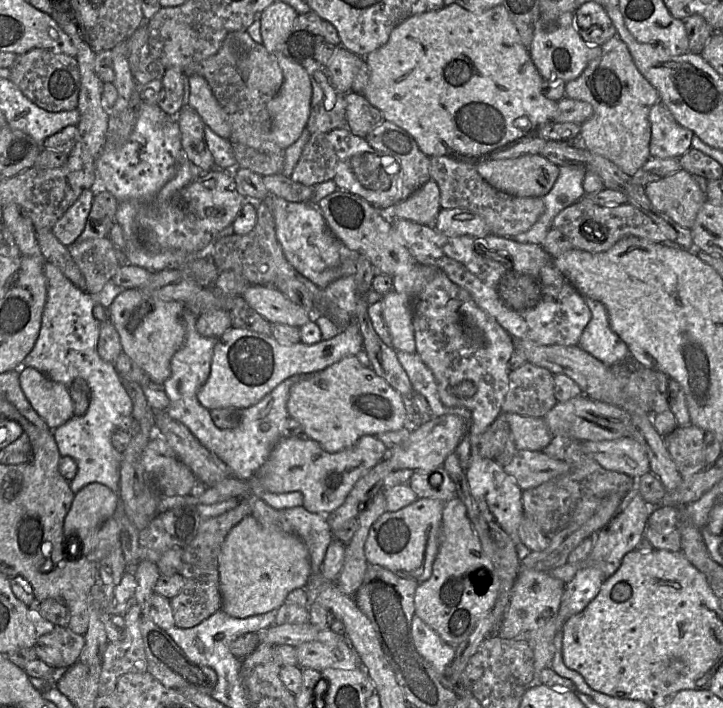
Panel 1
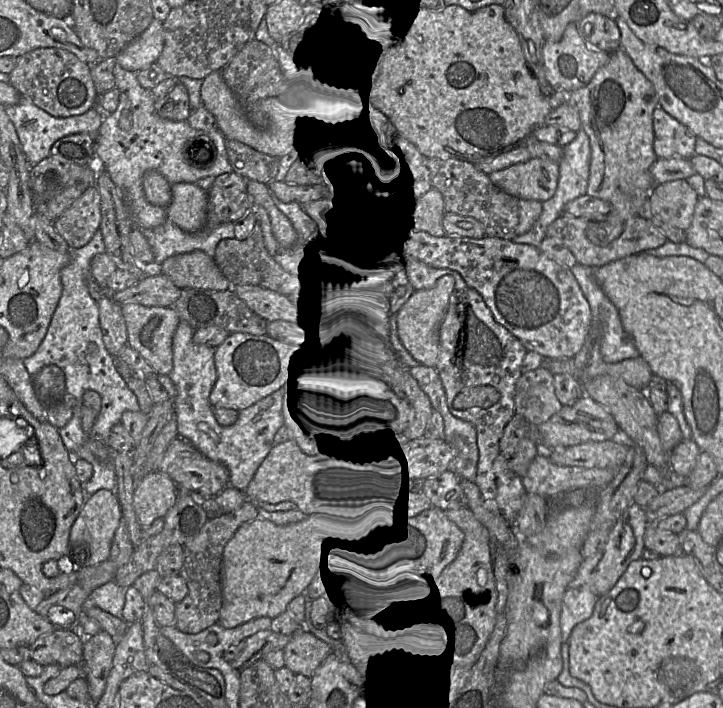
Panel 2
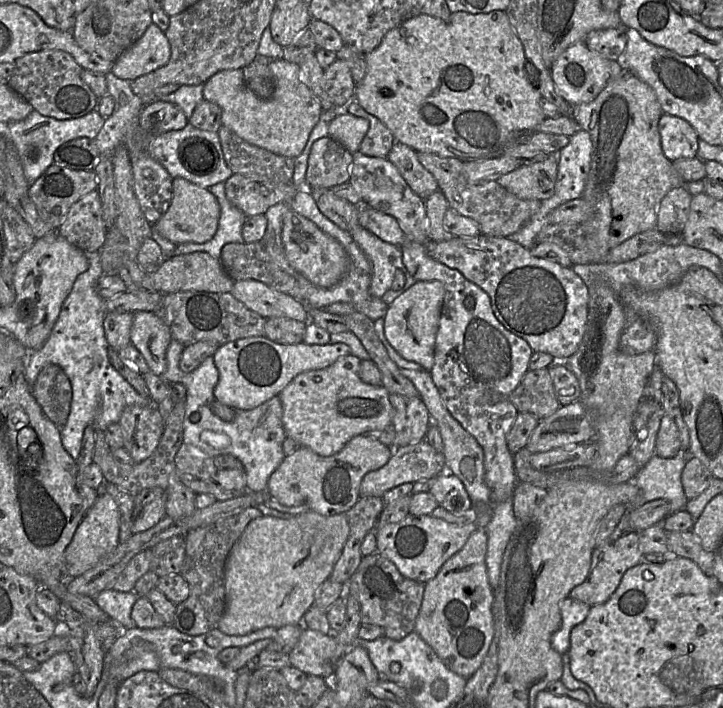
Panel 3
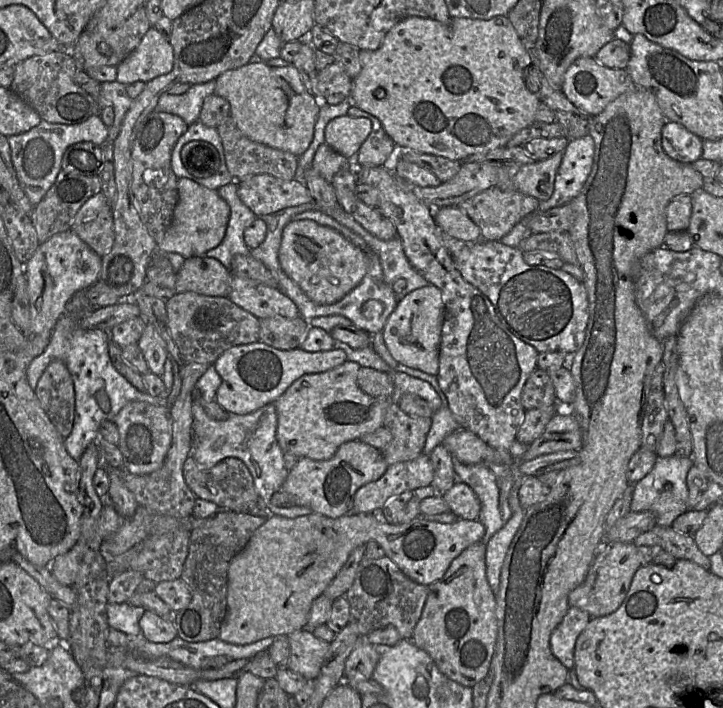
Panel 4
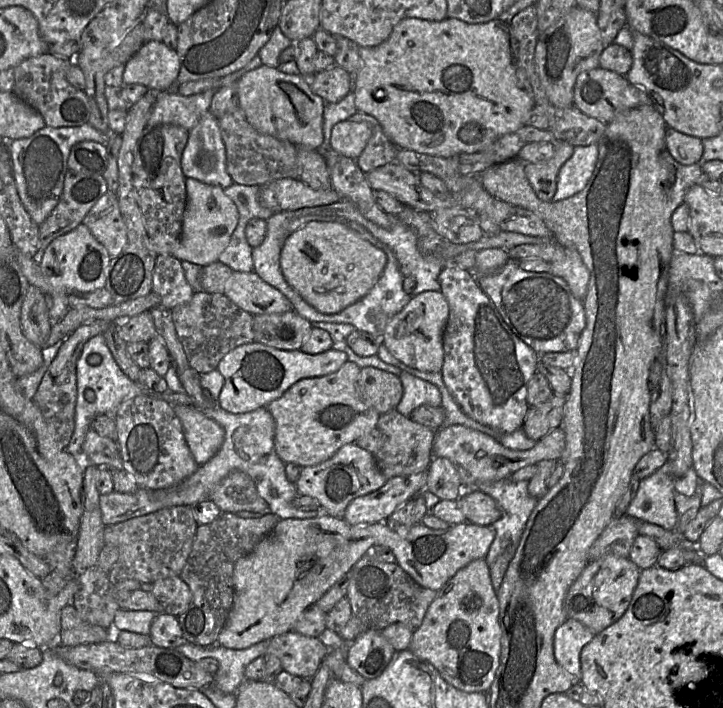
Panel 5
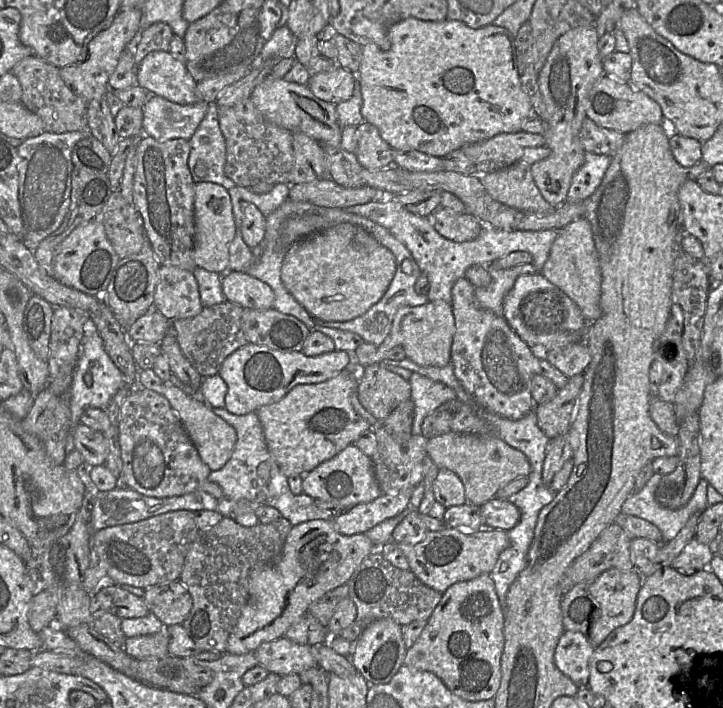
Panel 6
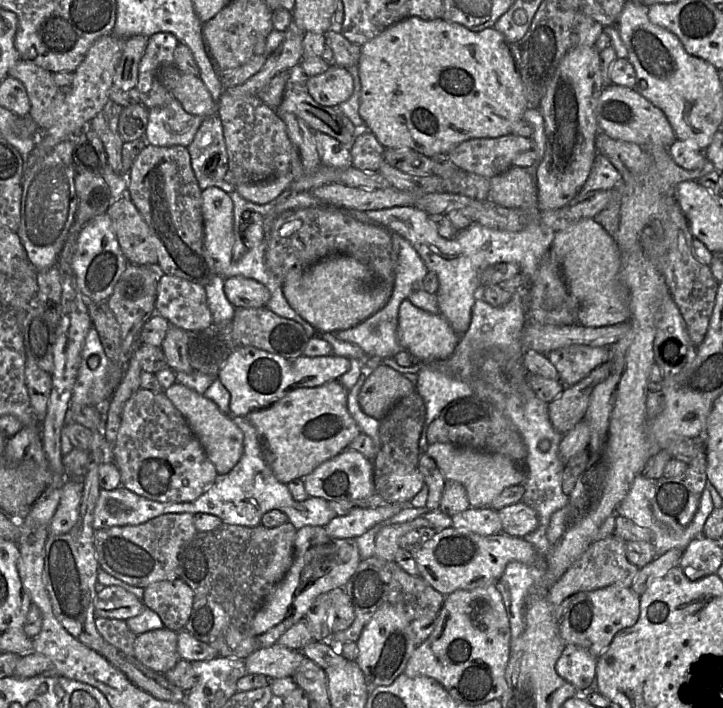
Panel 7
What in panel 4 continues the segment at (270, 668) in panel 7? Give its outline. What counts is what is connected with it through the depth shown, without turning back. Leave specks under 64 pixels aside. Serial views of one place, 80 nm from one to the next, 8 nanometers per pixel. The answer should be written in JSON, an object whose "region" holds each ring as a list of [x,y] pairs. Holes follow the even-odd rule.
{"region":[[[300,629],[288,635],[290,655],[286,667],[307,679],[316,679],[330,649],[330,643]]]}

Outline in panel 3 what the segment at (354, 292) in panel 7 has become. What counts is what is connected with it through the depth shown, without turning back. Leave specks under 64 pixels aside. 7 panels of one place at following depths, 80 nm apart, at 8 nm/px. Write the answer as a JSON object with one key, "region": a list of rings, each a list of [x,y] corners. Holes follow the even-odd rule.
{"region":[[[288,207],[283,216],[282,244],[290,266],[313,285],[329,288],[340,281],[349,266],[343,246],[307,218]]]}

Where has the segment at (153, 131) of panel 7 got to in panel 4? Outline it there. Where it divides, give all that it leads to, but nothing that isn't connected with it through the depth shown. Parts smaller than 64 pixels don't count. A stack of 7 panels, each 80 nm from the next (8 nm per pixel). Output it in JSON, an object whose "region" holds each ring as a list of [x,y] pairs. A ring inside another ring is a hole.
{"region":[[[216,82],[194,84],[181,95],[163,93],[155,108],[157,112],[166,112],[181,117],[187,125],[199,121],[199,115],[206,97],[214,94]]]}

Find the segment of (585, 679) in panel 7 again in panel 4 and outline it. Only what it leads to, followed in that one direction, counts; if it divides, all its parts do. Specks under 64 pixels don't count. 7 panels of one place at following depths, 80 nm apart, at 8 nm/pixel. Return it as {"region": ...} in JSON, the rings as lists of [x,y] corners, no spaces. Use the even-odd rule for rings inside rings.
{"region":[[[569,607],[560,624],[552,632],[550,647],[553,655],[567,669],[574,669],[576,640],[587,627],[591,616],[576,607]]]}

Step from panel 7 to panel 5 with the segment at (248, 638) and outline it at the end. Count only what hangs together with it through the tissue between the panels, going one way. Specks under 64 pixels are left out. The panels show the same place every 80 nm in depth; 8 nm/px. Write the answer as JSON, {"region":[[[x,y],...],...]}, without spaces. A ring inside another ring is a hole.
{"region":[[[222,512],[209,524],[198,525],[193,545],[180,578],[188,585],[192,601],[185,612],[177,617],[186,640],[198,646],[218,643],[233,604],[233,570],[237,560],[248,555],[268,535],[280,518],[271,513],[258,518],[242,518],[236,513]]]}

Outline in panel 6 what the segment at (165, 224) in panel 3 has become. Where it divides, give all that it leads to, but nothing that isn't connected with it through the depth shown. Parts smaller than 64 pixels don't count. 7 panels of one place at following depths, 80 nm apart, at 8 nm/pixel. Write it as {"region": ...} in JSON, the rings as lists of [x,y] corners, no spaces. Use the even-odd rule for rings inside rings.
{"region":[[[196,182],[194,189],[194,262],[210,272],[226,274],[230,271],[229,246],[236,231],[230,195],[223,186],[210,182]]]}

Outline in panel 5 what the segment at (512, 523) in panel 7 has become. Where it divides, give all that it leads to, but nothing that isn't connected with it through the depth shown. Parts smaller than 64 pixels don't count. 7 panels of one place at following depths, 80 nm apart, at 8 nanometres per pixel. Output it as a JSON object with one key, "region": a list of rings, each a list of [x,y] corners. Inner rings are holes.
{"region":[[[476,489],[464,490],[456,502],[469,523],[490,526],[502,516],[496,501]]]}

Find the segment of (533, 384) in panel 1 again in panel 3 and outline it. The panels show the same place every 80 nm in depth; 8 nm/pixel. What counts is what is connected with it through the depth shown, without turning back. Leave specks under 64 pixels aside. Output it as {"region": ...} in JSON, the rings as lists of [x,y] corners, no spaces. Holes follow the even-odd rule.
{"region":[[[549,368],[528,370],[510,400],[519,413],[534,414],[540,421],[554,414],[561,406]]]}

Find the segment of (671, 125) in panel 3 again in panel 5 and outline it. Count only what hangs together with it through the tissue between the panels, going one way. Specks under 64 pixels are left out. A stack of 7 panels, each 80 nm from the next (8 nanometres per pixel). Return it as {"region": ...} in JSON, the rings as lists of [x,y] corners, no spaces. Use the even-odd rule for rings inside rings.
{"region":[[[667,127],[665,143],[671,156],[680,164],[693,165],[703,162],[702,139]]]}

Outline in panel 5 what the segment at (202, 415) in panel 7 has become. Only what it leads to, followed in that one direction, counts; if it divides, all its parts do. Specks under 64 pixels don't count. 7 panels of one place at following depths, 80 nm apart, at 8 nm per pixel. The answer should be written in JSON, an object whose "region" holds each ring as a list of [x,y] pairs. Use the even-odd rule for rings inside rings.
{"region":[[[192,404],[174,405],[173,410],[182,424],[192,456],[198,465],[205,464],[219,451],[224,441],[224,429]]]}

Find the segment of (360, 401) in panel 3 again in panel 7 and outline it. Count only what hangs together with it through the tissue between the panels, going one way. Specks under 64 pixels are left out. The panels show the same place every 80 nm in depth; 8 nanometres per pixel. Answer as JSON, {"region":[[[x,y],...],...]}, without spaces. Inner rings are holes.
{"region":[[[333,380],[313,388],[296,388],[277,402],[249,412],[245,418],[254,426],[263,458],[281,483],[303,479],[326,460],[345,450],[361,430],[351,417],[348,408],[348,390]]]}

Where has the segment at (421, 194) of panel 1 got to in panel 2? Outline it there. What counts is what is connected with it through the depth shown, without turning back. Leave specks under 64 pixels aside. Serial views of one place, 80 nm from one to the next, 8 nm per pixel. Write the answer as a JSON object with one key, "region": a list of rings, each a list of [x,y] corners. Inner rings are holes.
{"region":[[[434,185],[420,200],[414,202],[410,221],[429,234],[442,237],[446,235],[443,228],[445,213],[443,195],[439,188]]]}

